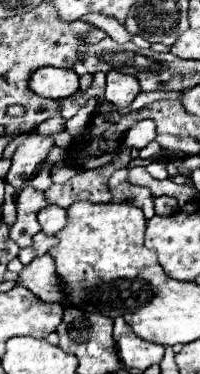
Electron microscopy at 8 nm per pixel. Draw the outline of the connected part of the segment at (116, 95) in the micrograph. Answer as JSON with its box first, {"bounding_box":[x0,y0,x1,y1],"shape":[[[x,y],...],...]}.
{"bounding_box":[106,70,140,108],"shape":[[[116,70],[108,72],[108,84],[106,84],[106,100],[118,108],[124,108],[132,104],[132,100],[138,96],[140,84],[134,76],[120,74]]]}

